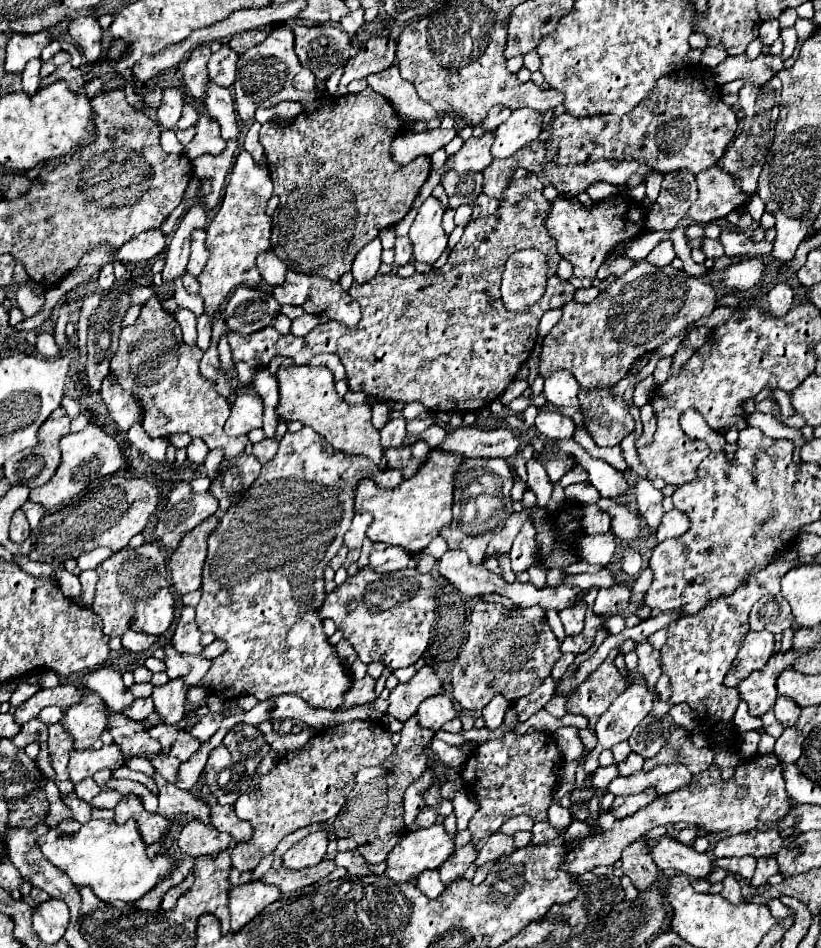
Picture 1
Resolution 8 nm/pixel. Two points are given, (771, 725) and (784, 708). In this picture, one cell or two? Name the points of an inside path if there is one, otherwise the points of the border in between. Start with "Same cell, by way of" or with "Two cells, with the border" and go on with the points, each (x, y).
Two cells, with the border (773, 710), (775, 717), (783, 724), (784, 729)

